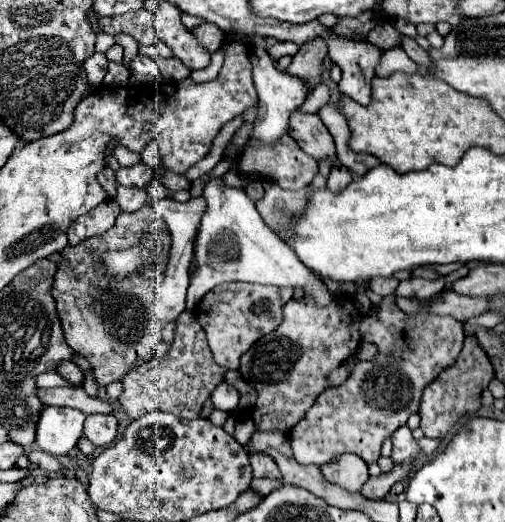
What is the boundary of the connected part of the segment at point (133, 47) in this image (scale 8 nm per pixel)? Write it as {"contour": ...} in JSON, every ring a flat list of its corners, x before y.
{"contour":[[119,33,115,35,116,42,121,45,124,49,124,62,123,65,130,69,129,64,132,59,138,54,139,44,130,35]]}

